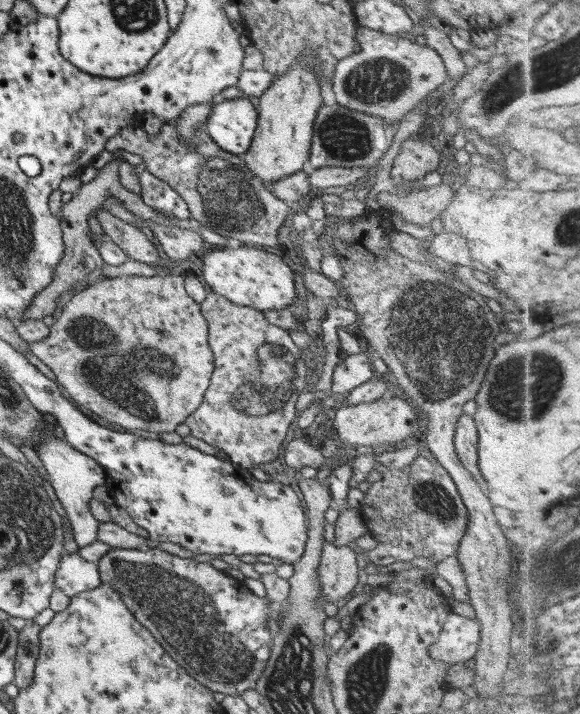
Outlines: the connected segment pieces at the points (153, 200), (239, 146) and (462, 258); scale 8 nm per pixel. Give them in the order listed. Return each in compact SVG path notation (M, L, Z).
M146 168L138 174L141 201L153 210L160 213L172 214L175 218L183 220L190 217L186 200L175 193L173 189Z
M240 96L213 105L204 129L221 150L241 156L251 143L256 122L256 109L247 96Z
M441 232L429 238L430 252L437 258L449 262L457 268L471 267L469 249L464 238L452 232Z

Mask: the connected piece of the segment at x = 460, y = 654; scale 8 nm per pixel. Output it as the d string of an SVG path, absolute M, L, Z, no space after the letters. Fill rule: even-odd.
M451 614L438 632L437 640L428 649L429 656L434 661L446 662L448 666L465 663L477 652L480 629L475 619Z

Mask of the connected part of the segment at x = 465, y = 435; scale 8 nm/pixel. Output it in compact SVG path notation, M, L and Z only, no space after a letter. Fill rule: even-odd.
M462 414L457 419L452 441L460 465L483 489L485 481L477 466L477 433L472 416Z

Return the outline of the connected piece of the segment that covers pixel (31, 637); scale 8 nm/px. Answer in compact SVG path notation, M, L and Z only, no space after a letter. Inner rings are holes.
M32 621L19 629L17 635L17 648L14 656L14 678L12 684L18 690L25 689L31 684L33 678L34 662L39 652L38 630L41 626Z

